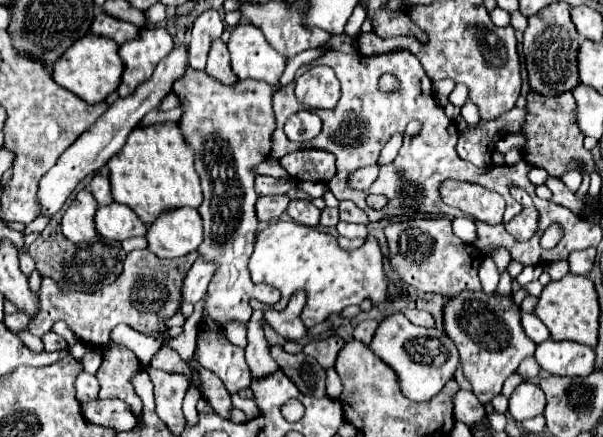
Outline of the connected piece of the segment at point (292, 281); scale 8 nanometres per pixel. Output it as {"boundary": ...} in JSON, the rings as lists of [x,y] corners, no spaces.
{"boundary":[[[277,221],[259,233],[249,259],[249,271],[253,283],[267,283],[281,291],[281,301],[273,309],[285,309],[289,297],[297,289],[305,289],[307,305],[301,313],[305,327],[313,327],[349,305],[361,305],[365,299],[373,305],[383,303],[389,297],[391,283],[383,271],[383,253],[375,237],[369,235],[361,249],[345,251],[331,233],[295,221]]]}

